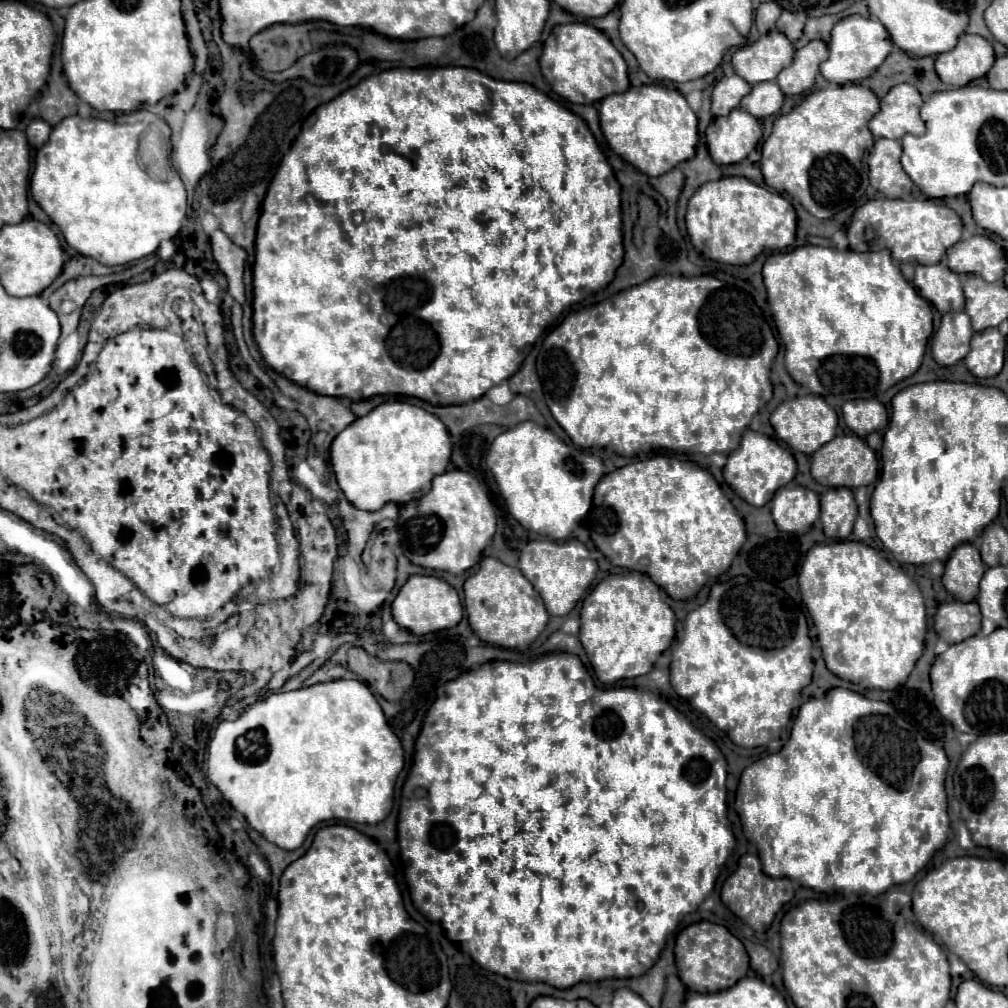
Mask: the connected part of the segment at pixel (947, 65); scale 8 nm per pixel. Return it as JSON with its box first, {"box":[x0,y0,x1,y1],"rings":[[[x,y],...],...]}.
{"box":[936,34,994,88],"rings":[[[962,34],[952,52],[936,58],[936,74],[948,86],[960,88],[976,78],[982,78],[994,64],[994,48],[976,34]]]}

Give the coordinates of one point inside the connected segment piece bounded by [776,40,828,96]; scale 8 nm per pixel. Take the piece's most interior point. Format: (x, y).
(799, 76)

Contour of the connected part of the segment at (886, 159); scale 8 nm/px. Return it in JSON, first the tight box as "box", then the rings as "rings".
{"box":[868,138,912,198],"rings":[[[878,138],[868,156],[870,184],[886,198],[910,198],[912,180],[900,164],[902,142]]]}

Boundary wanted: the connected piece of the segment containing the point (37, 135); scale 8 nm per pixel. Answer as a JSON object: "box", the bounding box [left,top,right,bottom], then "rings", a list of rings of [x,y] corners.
{"box":[26,118,52,148],"rings":[[[40,118],[32,120],[32,122],[28,124],[28,128],[26,128],[26,136],[28,136],[30,146],[32,146],[32,148],[40,148],[40,146],[48,140],[50,132],[52,132],[52,126],[50,126],[48,122],[44,122],[44,120],[40,120]]]}

